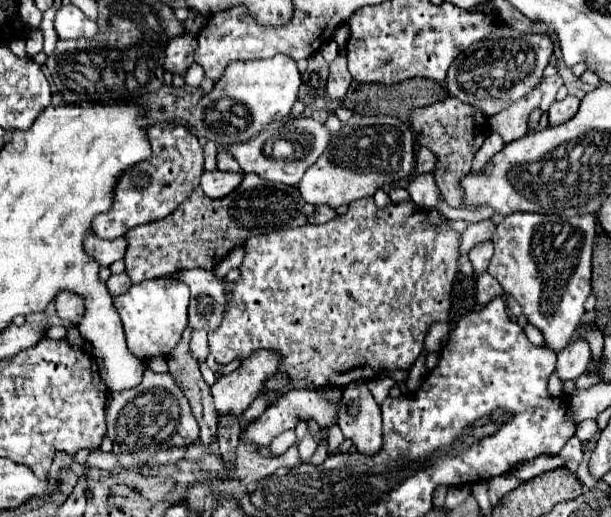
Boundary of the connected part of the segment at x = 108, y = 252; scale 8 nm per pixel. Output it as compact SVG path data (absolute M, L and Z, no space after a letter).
M88 232L86 240L84 240L84 250L96 258L96 262L100 266L110 266L116 260L124 258L126 252L126 242L124 238L116 238L116 240L102 240L98 238L94 232Z

